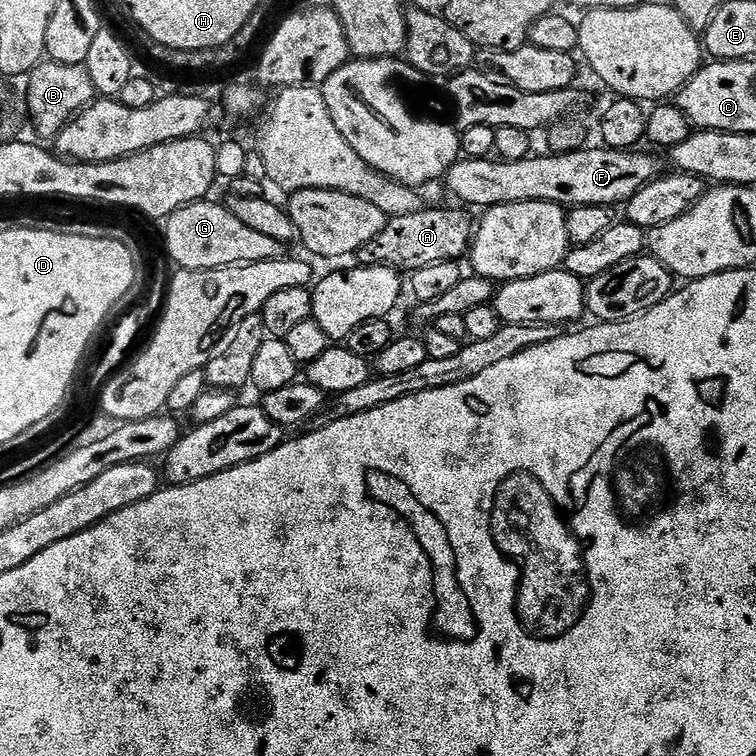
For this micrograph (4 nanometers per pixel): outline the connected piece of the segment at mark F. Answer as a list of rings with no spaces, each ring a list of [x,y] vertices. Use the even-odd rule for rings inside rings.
[[[603,146],[586,148],[551,154],[552,156],[533,154],[527,160],[518,162],[497,159],[496,164],[491,164],[493,161],[488,158],[461,158],[443,176],[442,184],[461,200],[461,205],[473,204],[479,210],[531,200],[549,200],[555,204],[581,208],[591,204],[623,205],[635,192],[642,190],[642,186],[661,175],[659,162],[654,157],[647,156],[644,150],[621,150]]]

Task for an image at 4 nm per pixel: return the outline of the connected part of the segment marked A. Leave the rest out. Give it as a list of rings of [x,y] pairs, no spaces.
[[[424,206],[414,214],[391,217],[382,234],[378,234],[374,242],[359,249],[356,255],[357,263],[361,267],[372,263],[385,264],[387,268],[395,268],[411,274],[422,266],[430,266],[434,262],[459,261],[472,243],[474,220],[471,220],[466,213],[459,212],[464,210],[456,208]]]

